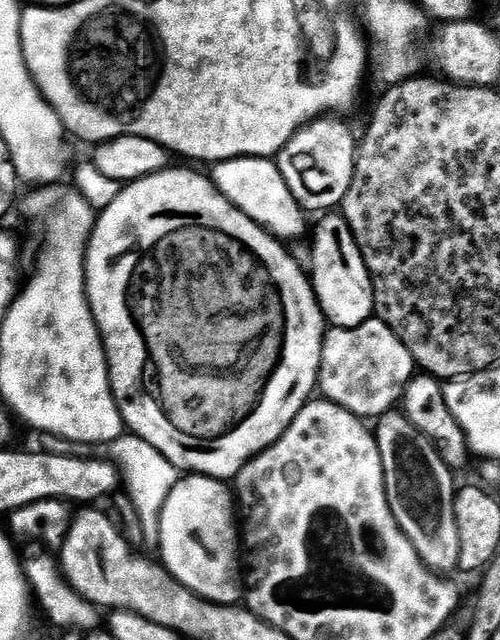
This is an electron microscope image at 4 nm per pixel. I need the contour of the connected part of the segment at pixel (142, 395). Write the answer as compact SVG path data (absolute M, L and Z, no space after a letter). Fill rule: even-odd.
M168 168L156 174L138 178L136 182L128 182L120 190L123 191L104 210L101 210L101 213L96 217L91 240L87 243L87 299L91 305L96 327L99 329L99 334L103 339L104 352L107 354L108 378L111 381L112 395L115 397L117 408L123 414L124 427L130 433L136 434L141 440L153 444L153 448L157 448L157 452L161 452L161 456L165 456L165 460L172 462L181 472L202 474L204 478L233 480L239 475L241 468L245 468L247 462L260 454L262 450L269 449L287 431L289 424L297 416L297 412L301 412L303 405L316 393L319 381L319 365L321 364L321 348L323 347L323 335L325 333L323 309L319 306L314 288L311 287L310 277L294 263L288 247L270 231L258 226L245 212L239 211L220 192L206 173L198 174L195 170Z

